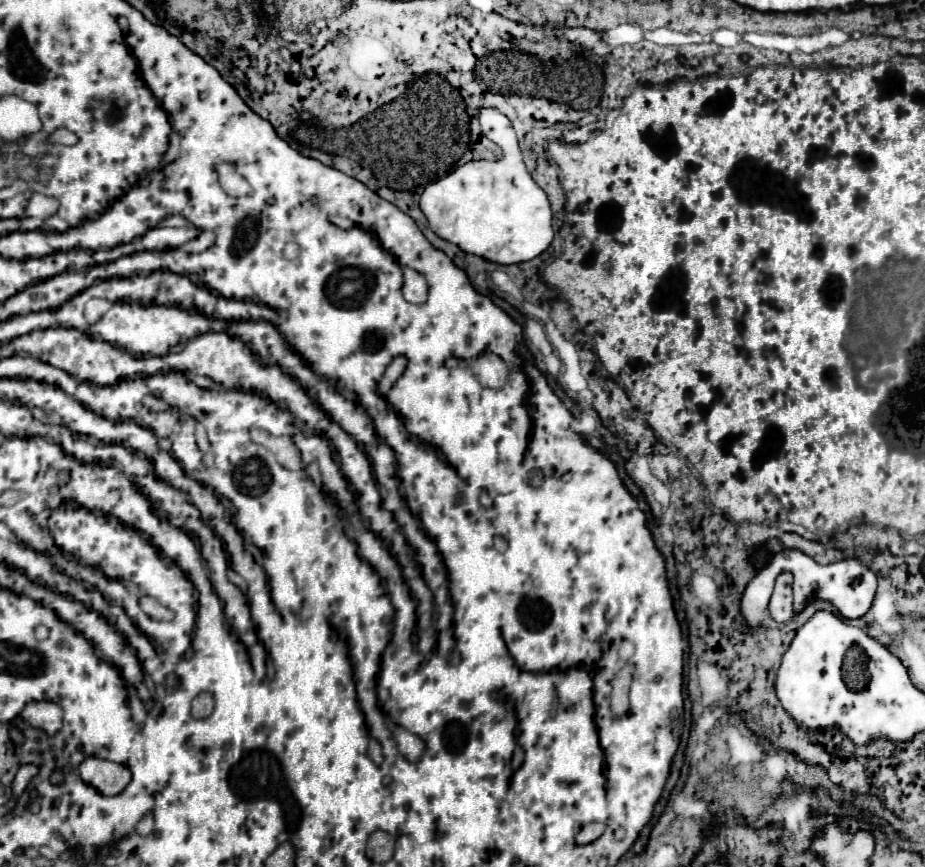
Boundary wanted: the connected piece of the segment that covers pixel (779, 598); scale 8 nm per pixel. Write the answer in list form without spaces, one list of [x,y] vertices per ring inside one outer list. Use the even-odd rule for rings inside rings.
[[[788,572],[780,573],[776,579],[768,611],[778,623],[786,623],[794,617],[792,584],[793,577]]]

